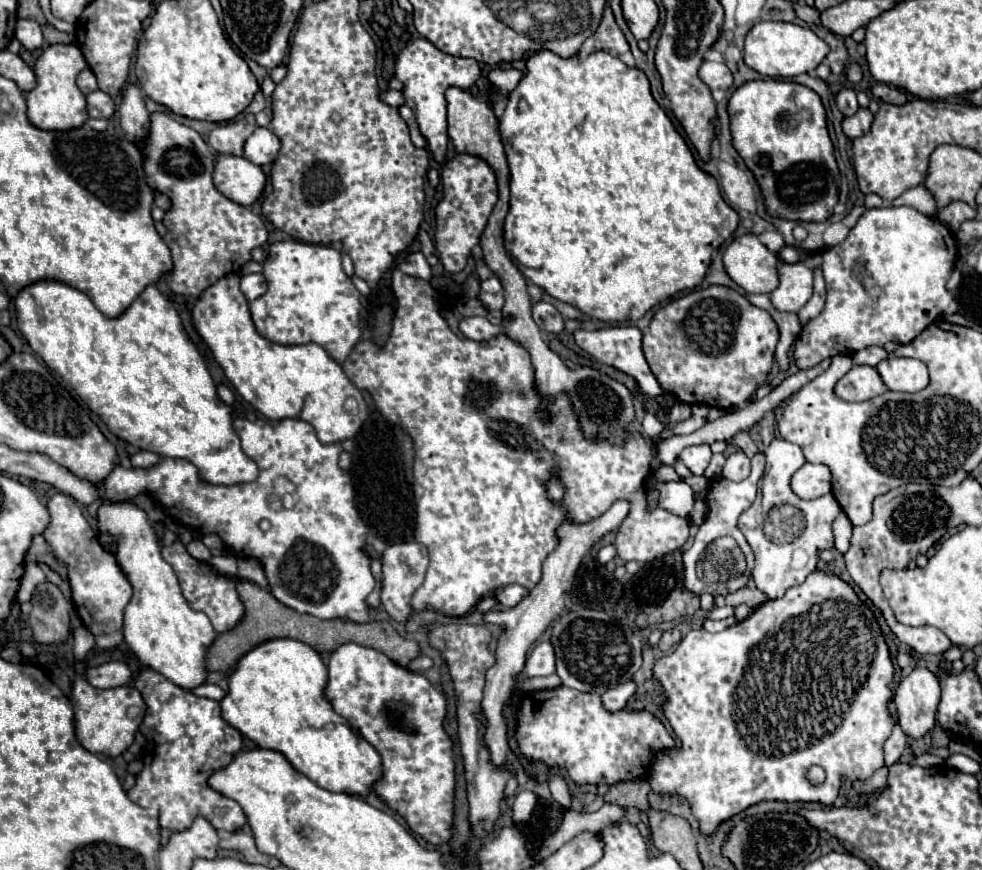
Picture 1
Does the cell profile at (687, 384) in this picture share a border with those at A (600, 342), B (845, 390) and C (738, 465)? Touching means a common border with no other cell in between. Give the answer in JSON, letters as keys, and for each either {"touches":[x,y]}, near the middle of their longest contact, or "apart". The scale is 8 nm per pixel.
{"A":{"touches":[648,364]},"B":"apart","C":"apart"}

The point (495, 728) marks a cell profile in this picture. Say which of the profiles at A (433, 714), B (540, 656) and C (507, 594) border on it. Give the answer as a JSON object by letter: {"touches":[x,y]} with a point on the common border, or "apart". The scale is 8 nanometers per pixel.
{"A":"apart","B":{"touches":[525,659]},"C":{"touches":[517,603]}}

